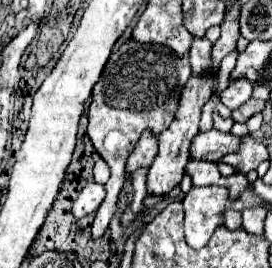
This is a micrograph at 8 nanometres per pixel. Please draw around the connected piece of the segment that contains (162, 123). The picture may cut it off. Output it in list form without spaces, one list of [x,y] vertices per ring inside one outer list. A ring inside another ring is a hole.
[[[128,41],[114,47],[98,83],[92,91],[92,105],[88,111],[88,137],[96,153],[110,165],[112,177],[104,185],[106,197],[92,223],[92,237],[98,239],[108,231],[112,215],[116,211],[118,193],[124,185],[124,165],[130,151],[136,147],[142,131],[150,131],[156,137],[172,123],[178,99],[190,77],[190,65],[186,57],[174,55],[170,47],[154,43]]]

